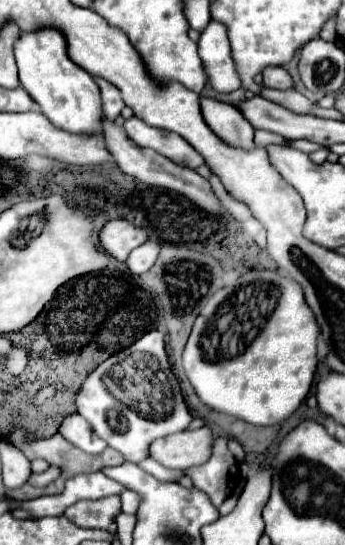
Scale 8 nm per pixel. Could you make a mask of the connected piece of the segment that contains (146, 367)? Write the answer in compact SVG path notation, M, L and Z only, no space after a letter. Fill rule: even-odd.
M149 331L131 347L103 361L85 379L75 403L77 413L91 423L93 431L105 439L109 447L121 451L125 461L143 461L149 457L149 445L155 439L185 431L193 421L193 415L181 395L179 381L171 371L165 351L165 333L161 331ZM135 411L159 411L159 421L143 417Z

